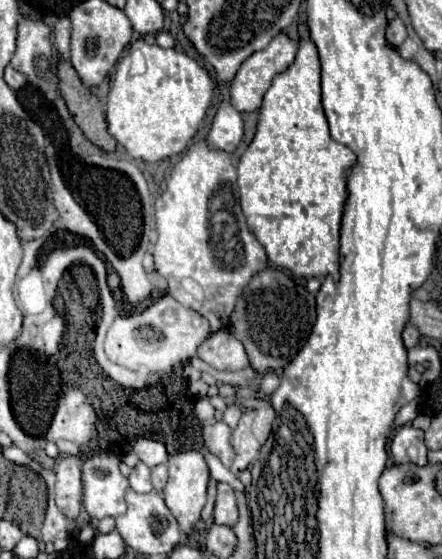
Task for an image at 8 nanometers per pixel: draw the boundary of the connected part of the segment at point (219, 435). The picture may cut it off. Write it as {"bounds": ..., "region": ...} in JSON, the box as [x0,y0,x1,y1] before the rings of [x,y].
{"bounds":[202,422,234,468],"region":[[[216,422],[216,424],[204,426],[202,434],[204,434],[206,450],[212,452],[214,456],[218,456],[222,460],[222,464],[226,468],[230,468],[232,460],[234,460],[234,450],[230,446],[230,434],[232,434],[230,428],[224,422]]]}

